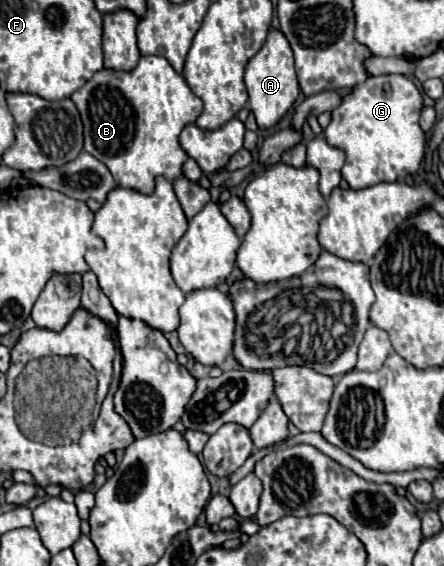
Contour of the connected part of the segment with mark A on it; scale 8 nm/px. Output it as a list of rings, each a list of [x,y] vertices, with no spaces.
[[[270,27],[266,43],[246,65],[244,83],[246,83],[248,95],[250,95],[250,101],[248,101],[250,109],[252,109],[260,129],[268,129],[268,127],[276,125],[284,117],[284,113],[294,105],[296,97],[300,95],[300,89],[298,89],[296,71],[294,71],[292,49],[280,29]]]

